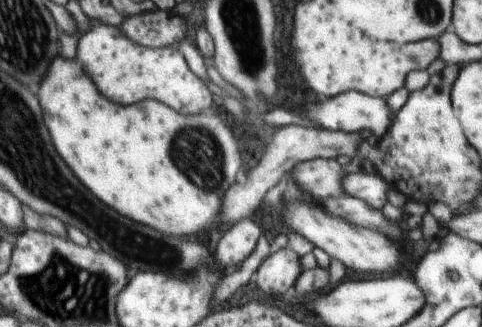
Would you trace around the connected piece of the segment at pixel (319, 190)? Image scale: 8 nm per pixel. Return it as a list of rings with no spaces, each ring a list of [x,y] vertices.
[[[311,159],[297,163],[291,171],[291,179],[299,179],[303,191],[311,191],[321,199],[343,195],[341,179],[347,173],[334,159]]]

